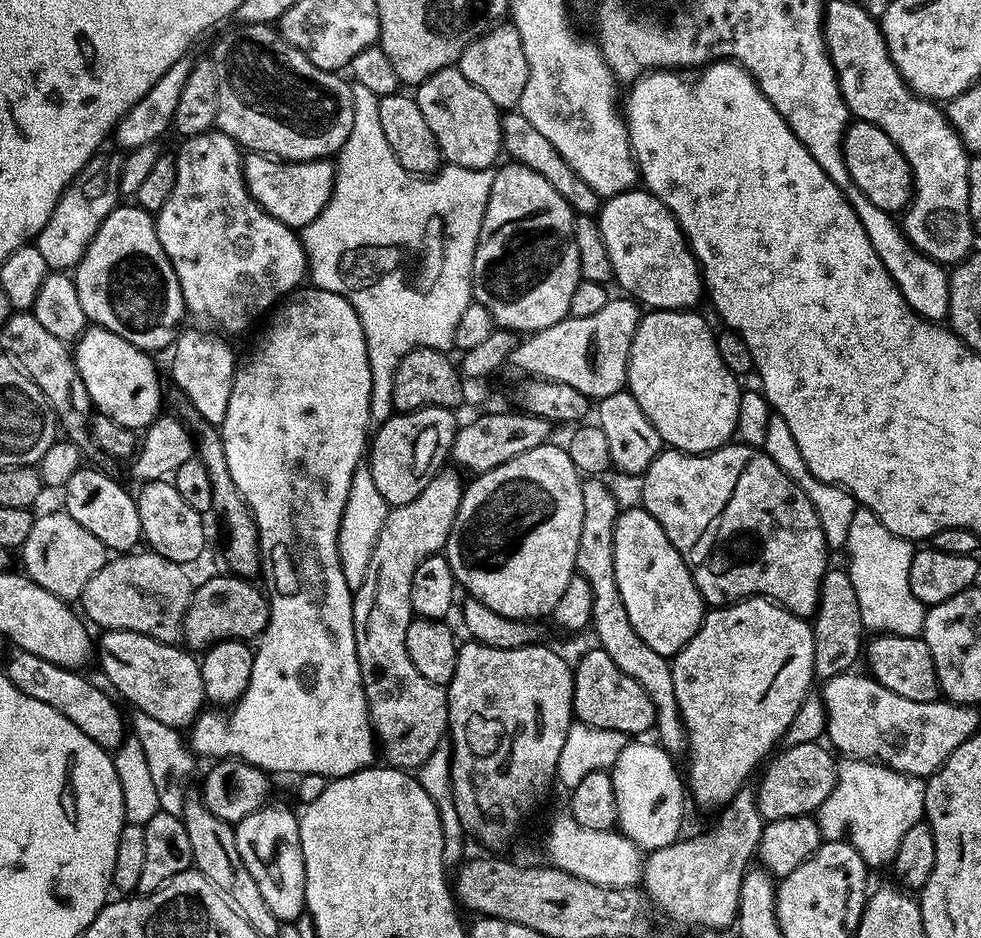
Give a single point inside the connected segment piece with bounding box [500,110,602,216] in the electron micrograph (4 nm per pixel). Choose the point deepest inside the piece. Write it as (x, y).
(523, 144)

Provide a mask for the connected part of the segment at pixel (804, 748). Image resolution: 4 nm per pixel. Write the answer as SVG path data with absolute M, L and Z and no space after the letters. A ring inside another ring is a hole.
M823 743L787 746L783 751L777 751L767 763L763 769L764 777L756 788L756 805L765 822L815 813L822 802L830 798L836 785L838 760Z

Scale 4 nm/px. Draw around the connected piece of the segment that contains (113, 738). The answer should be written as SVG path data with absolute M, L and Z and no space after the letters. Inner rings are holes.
M17 651L6 665L6 671L10 682L22 690L22 694L30 694L37 702L46 702L46 706L54 706L62 718L70 718L86 738L98 742L98 746L109 750L115 750L125 743L126 716L120 713L120 708L115 704L117 701L111 695L107 696L100 688L95 688L86 677L80 676L79 671L63 668L54 662L46 662L38 658L38 654Z

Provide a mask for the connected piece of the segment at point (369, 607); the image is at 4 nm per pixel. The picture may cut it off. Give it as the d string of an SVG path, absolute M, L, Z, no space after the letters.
M441 470L414 498L414 502L395 505L389 511L386 522L374 542L374 550L370 554L370 566L366 566L366 582L355 589L352 598L354 610L354 642L358 654L358 666L362 674L362 686L368 703L368 713L372 719L372 730L376 733L376 743L383 763L389 768L417 770L436 752L440 739L445 739L448 731L447 694L438 684L426 682L422 674L410 662L410 654L406 654L406 626L414 618L410 606L410 578L414 578L414 570L418 570L418 562L426 562L426 558L443 553L450 530L454 526L454 518L458 514L458 506L464 497L465 481L460 481L461 473L456 470Z

